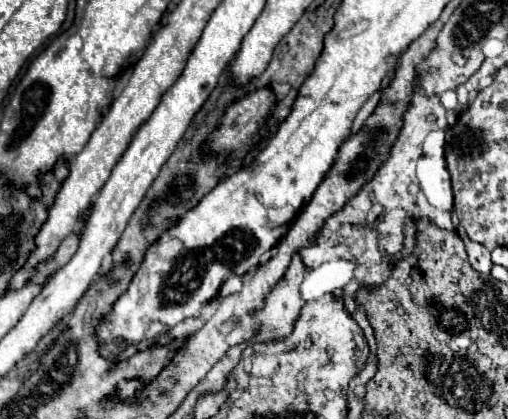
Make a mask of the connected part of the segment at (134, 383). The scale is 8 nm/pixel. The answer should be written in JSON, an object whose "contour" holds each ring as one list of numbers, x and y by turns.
{"contour":[[130,379,130,381,122,381,118,385,118,393,124,401,134,401,136,393,142,389,142,383,138,379]]}

